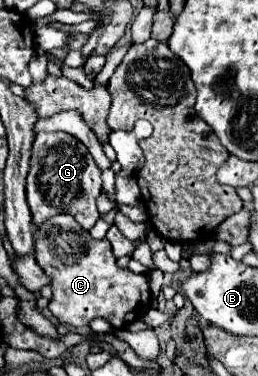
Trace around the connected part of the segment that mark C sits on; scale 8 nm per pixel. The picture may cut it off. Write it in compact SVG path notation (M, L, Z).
M61 213L43 221L35 229L33 239L35 259L39 267L53 279L53 299L49 303L49 311L59 319L59 323L83 327L89 325L91 319L103 317L113 327L121 329L135 319L141 319L151 307L149 279L135 275L129 269L119 269L111 243L107 239L93 239L73 215Z

